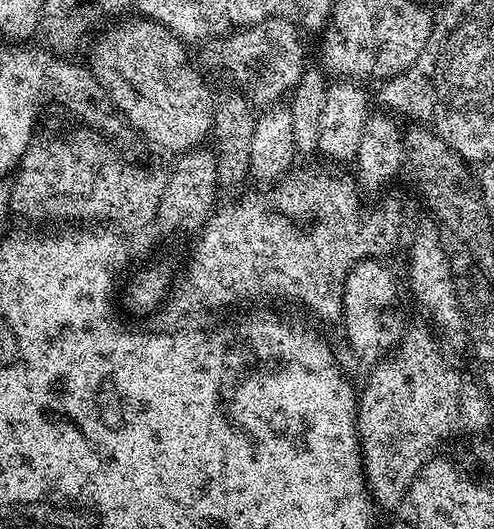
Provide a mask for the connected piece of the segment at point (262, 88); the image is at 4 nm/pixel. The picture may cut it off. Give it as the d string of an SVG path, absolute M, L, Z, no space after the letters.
M273 16L262 20L262 24L245 26L239 32L232 32L229 38L213 37L207 43L208 54L216 66L228 73L231 84L250 103L268 108L279 98L287 99L300 84L306 69L304 63L304 42L300 39L302 30L295 21Z

